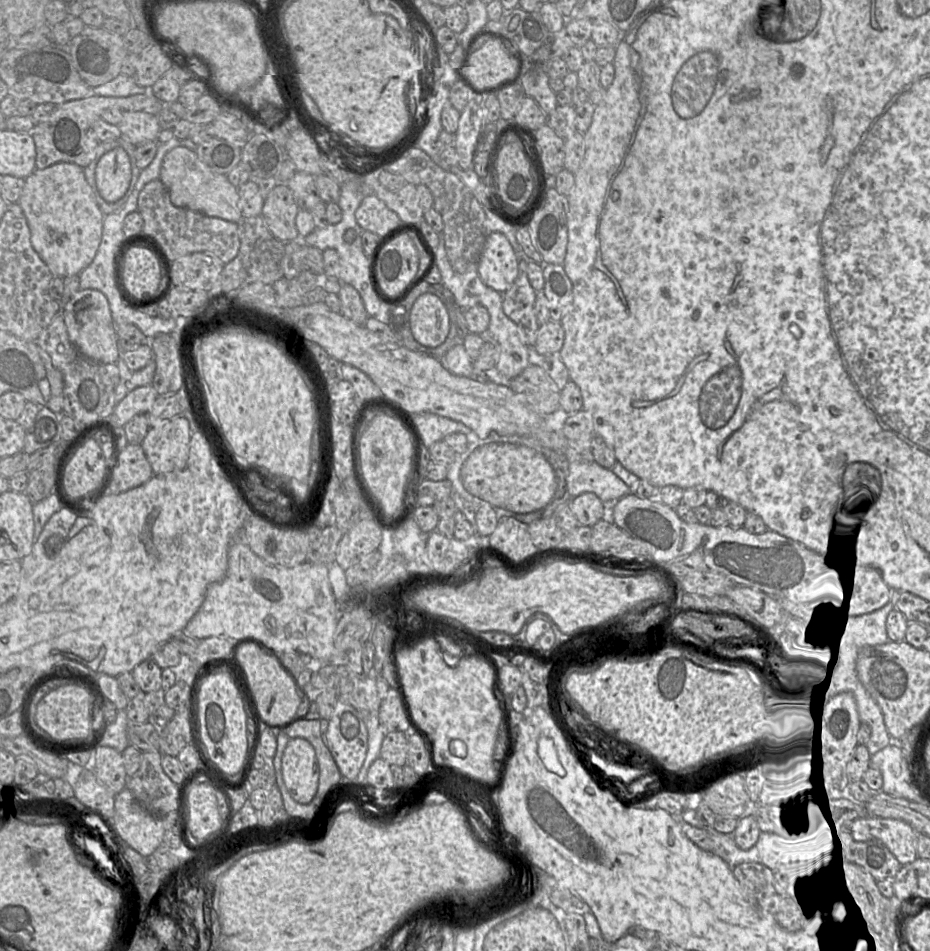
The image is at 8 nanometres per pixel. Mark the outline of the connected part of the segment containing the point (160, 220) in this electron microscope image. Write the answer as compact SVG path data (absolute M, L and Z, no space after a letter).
M159 179L149 182L142 189L138 196L137 211L144 221L142 232L152 235L158 241L171 262L191 253L205 252L213 253L227 264L239 252L240 238L237 223L174 206L167 188Z

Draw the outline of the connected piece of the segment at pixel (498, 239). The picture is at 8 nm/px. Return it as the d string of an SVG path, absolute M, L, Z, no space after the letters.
M492 232L485 240L478 261L478 273L488 287L505 293L517 278L519 257L507 237Z

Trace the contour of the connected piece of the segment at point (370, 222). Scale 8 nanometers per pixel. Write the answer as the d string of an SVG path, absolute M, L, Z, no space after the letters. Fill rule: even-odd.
M375 195L364 197L355 212L358 225L366 231L386 236L392 229L408 224Z

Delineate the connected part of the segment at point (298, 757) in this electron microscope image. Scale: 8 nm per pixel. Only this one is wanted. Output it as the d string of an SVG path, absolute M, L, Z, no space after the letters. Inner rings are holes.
M292 738L282 756L284 783L295 801L309 804L315 797L320 767L312 744L304 738Z

